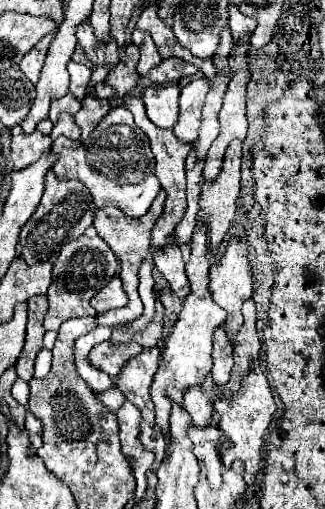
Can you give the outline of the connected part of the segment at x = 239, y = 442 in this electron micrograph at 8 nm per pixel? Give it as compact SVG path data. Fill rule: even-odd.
M252 361L252 369L250 373L244 377L240 389L228 397L228 399L222 399L222 401L216 401L214 407L220 411L222 419L220 419L220 429L224 433L224 437L232 443L232 447L228 449L222 449L222 459L224 459L224 465L232 465L234 459L240 459L244 463L244 477L246 477L246 483L252 485L254 479L258 477L260 473L260 461L262 461L262 445L264 445L264 435L268 431L268 425L272 421L272 415L276 411L276 405L274 405L274 399L272 399L272 393L270 393L270 385L266 381L266 375L262 373L260 369L260 363L258 361Z

